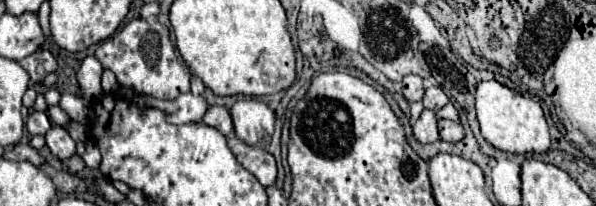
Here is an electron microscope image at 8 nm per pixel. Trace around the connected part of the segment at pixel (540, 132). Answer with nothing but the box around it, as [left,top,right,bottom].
[476,79,550,155]

